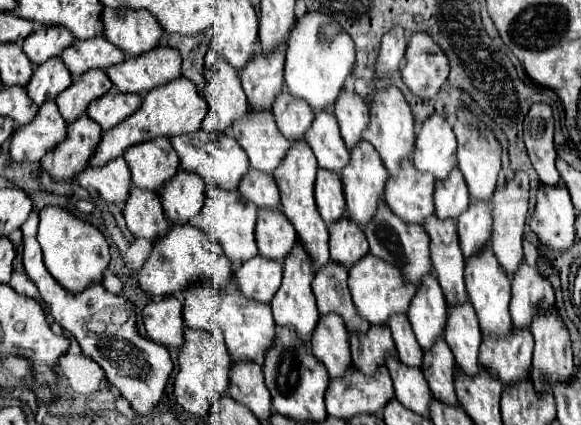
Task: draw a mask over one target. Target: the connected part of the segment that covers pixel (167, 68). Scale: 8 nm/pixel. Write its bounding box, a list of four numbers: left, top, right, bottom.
[106,45,180,93]

